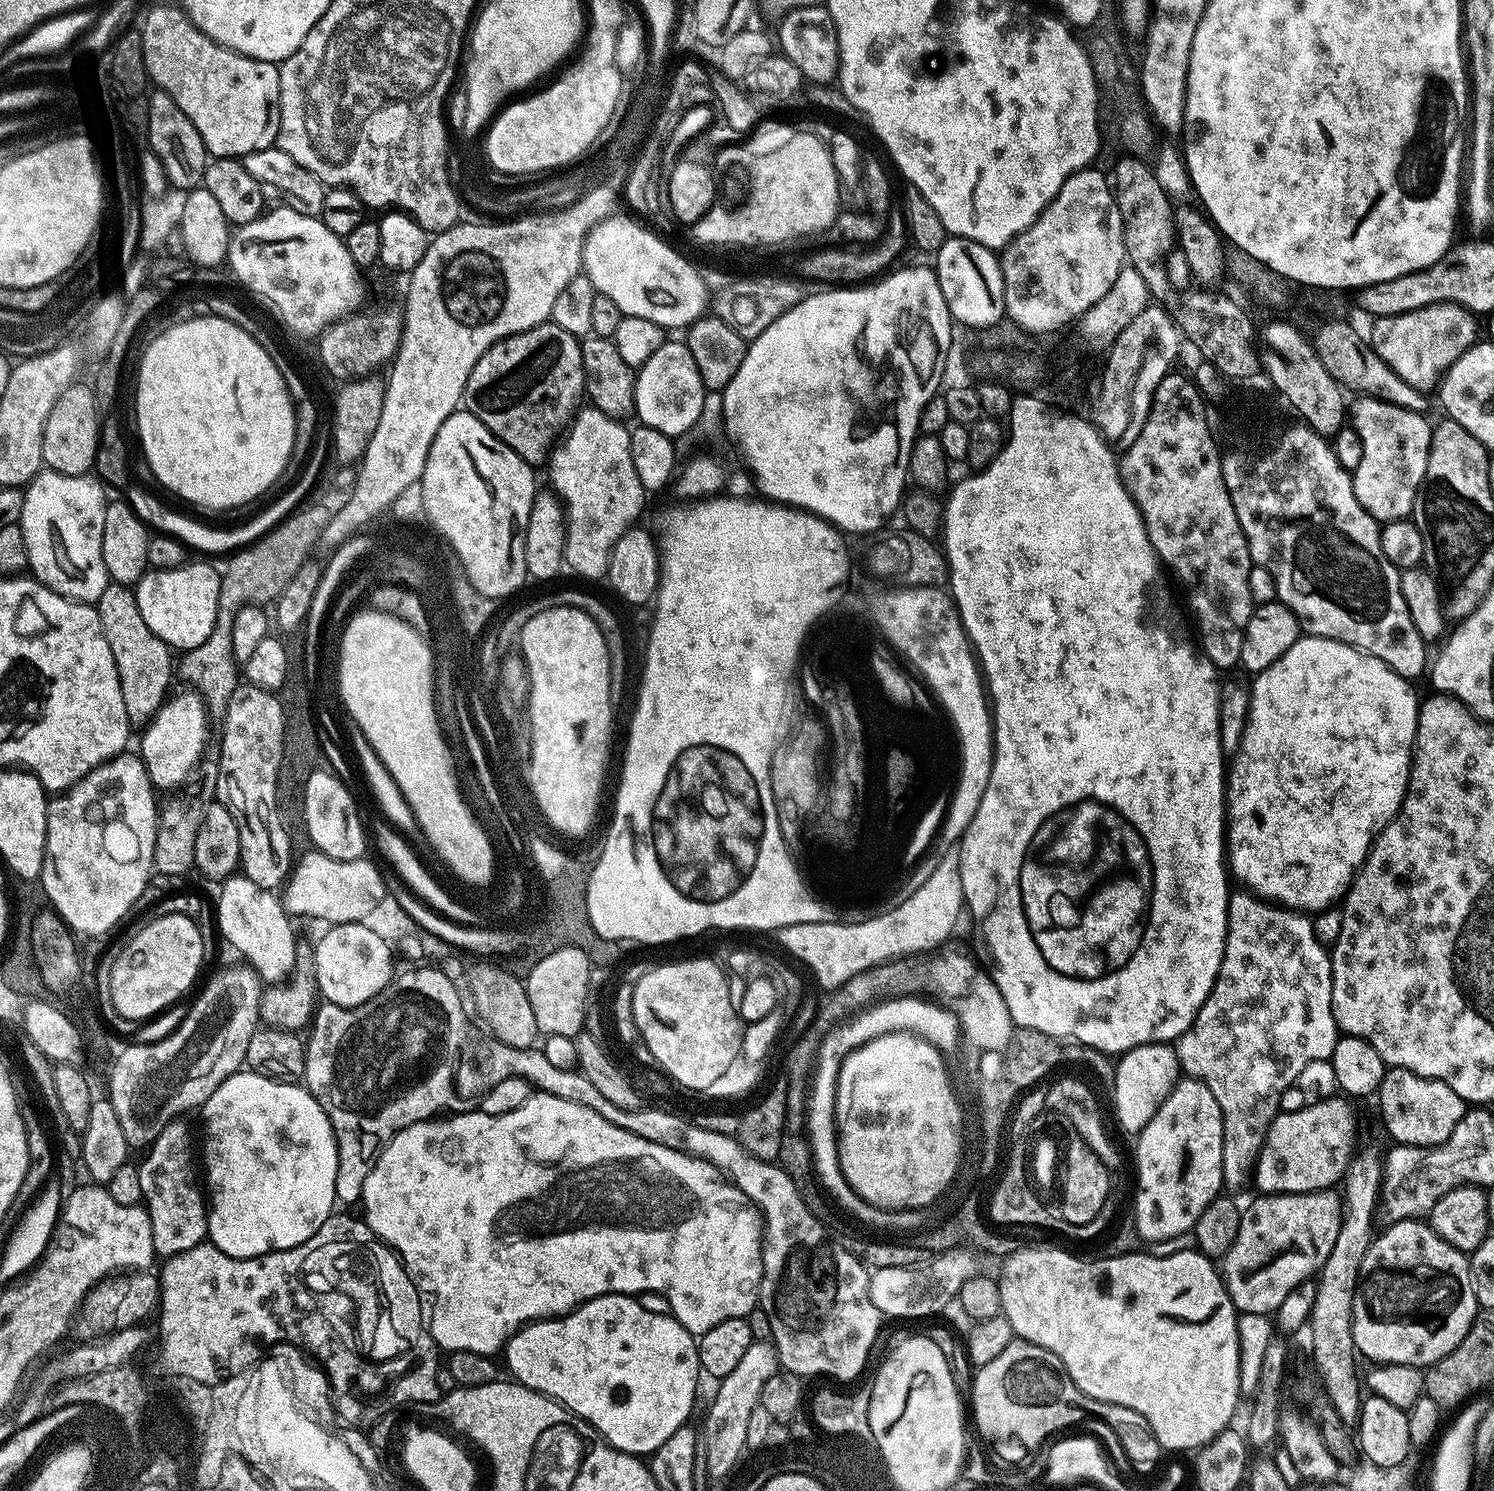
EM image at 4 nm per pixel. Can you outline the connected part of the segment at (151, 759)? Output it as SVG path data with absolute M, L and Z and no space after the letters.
M188 690L190 692L180 692L169 695L165 699L160 709L153 714L152 719L143 725L140 736L140 749L138 755L144 761L148 777L151 778L153 785L157 789L176 788L188 775L197 771L198 765L205 759L204 747L208 744L208 720L210 721L210 712L200 692Z

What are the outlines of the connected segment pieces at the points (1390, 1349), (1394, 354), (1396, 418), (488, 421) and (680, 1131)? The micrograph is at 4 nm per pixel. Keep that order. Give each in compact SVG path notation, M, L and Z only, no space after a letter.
M1397 1220L1387 1225L1389 1228L1384 1233L1377 1235L1373 1239L1372 1244L1366 1250L1366 1258L1362 1258L1362 1266L1360 1267L1361 1279L1356 1293L1354 1294L1354 1306L1352 1307L1352 1333L1354 1334L1354 1342L1356 1343L1357 1353L1361 1357L1364 1356L1368 1362L1381 1364L1405 1364L1411 1368L1419 1368L1421 1370L1428 1367L1429 1364L1438 1362L1442 1358L1446 1358L1446 1354L1450 1354L1450 1350L1454 1350L1454 1346L1458 1346L1458 1342L1462 1342L1462 1338L1466 1338L1466 1334L1470 1330L1470 1326L1474 1322L1474 1318L1478 1313L1478 1305L1476 1295L1474 1294L1474 1286L1472 1285L1472 1266L1469 1257L1465 1253L1458 1251L1454 1246L1450 1246L1450 1242L1446 1242L1438 1233L1432 1229L1431 1223L1419 1220Z
M1431 304L1429 308L1410 310L1406 314L1378 316L1371 321L1370 347L1390 370L1394 370L1394 374L1398 374L1398 378L1428 394L1431 388L1433 391L1439 385L1445 370L1454 366L1454 362L1477 343L1476 320L1468 309L1458 308L1455 304Z
M1364 396L1357 400L1360 401L1350 408L1350 424L1355 428L1358 438L1362 438L1362 462L1358 462L1355 472L1352 473L1354 494L1377 522L1411 517L1416 491L1422 487L1426 474L1433 425L1428 424L1427 415L1394 406L1385 400L1376 399L1375 396Z
M545 322L534 326L530 330L522 330L513 336L507 336L500 340L470 370L470 378L464 387L463 407L482 426L486 426L518 458L533 466L543 465L547 461L558 437L567 429L582 397L584 390L584 371L582 370L582 350L580 340L577 337L566 334L562 326L551 322Z
M422 966L413 967L416 968L413 972L404 972L401 976L399 973L373 1000L368 1000L357 1008L343 1008L324 1002L317 1007L312 1017L310 1031L307 1033L309 1036L306 1036L306 1066L302 1084L318 1102L318 1106L322 1106L334 1130L338 1146L336 1198L341 1205L361 1203L364 1183L378 1162L380 1152L397 1134L406 1130L406 1126L431 1120L437 1114L471 1112L498 1082L511 1076L522 1076L539 1091L554 1094L554 1098L566 1098L566 1102L578 1102L578 1106L586 1106L594 1110L594 1114L602 1114L606 1122L614 1122L614 1126L630 1130L630 1134L638 1138L646 1138L650 1142L658 1142L658 1146L666 1146L670 1150L678 1150L710 1162L732 1181L761 1217L768 1213L768 1167L773 1161L752 1156L735 1138L703 1129L695 1119L687 1120L686 1117L679 1116L676 1110L664 1106L614 1106L614 1102L609 1102L579 1070L558 1070L558 1066L552 1065L539 1047L512 1049L495 1038L488 1038L480 1048L480 1060L476 1060L475 1054L468 1049L468 1018L464 1014L464 1000L456 989L457 981L448 978L440 966L418 967Z

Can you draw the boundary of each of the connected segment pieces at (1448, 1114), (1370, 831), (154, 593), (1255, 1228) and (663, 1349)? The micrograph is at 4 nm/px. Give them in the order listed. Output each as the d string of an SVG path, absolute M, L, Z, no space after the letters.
M1389 1067L1385 1071L1380 1090L1380 1114L1384 1118L1384 1128L1396 1139L1400 1146L1414 1148L1432 1148L1435 1144L1444 1144L1454 1126L1462 1122L1466 1111L1466 1102L1450 1086L1441 1080L1422 1078L1405 1068Z
M1301 635L1298 642L1294 642L1294 646L1290 646L1290 650L1286 650L1286 654L1282 654L1282 658L1278 658L1278 662L1271 664L1266 670L1255 673L1253 684L1250 684L1250 710L1248 711L1248 721L1246 722L1246 730L1242 746L1237 753L1238 759L1232 766L1226 776L1226 860L1230 865L1230 872L1233 877L1236 876L1240 880L1245 880L1257 895L1263 896L1265 899L1277 902L1278 904L1300 911L1305 914L1315 914L1324 908L1333 907L1347 893L1352 880L1356 877L1356 873L1360 871L1364 860L1368 857L1368 851L1372 848L1372 841L1376 839L1377 834L1387 826L1393 816L1397 816L1400 807L1404 801L1404 796L1408 792L1408 775L1412 769L1412 745L1416 743L1416 716L1420 713L1420 705L1418 703L1418 695L1411 688L1409 681L1405 677L1397 674L1389 664L1382 662L1378 658L1374 658L1369 652L1361 652L1358 648L1351 648L1348 644L1343 644L1337 640L1330 638L1322 638L1321 636Z
M189 562L174 570L149 570L134 586L142 618L169 649L187 650L202 646L214 630L218 614L220 572L208 564Z
M1336 1190L1257 1195L1249 1208L1241 1211L1237 1237L1222 1257L1222 1279L1237 1313L1264 1316L1275 1313L1282 1302L1286 1302L1286 1294L1299 1288L1304 1281L1313 1279L1323 1268L1326 1258L1330 1258L1334 1242L1338 1242L1341 1215L1342 1196Z
M613 1294L611 1296L599 1296L593 1300L587 1300L579 1308L572 1309L567 1316L557 1316L551 1320L537 1320L529 1322L508 1338L506 1347L503 1349L502 1356L508 1359L508 1368L511 1379L518 1384L524 1384L530 1390L541 1392L551 1400L556 1400L564 1405L568 1411L575 1416L581 1416L591 1428L603 1436L604 1441L611 1448L618 1449L619 1452L629 1452L632 1456L641 1458L649 1454L656 1453L679 1427L689 1423L688 1415L692 1412L692 1407L696 1404L696 1379L702 1376L700 1367L700 1350L697 1337L677 1322L675 1316L660 1312L651 1312L644 1304L639 1304L637 1297L632 1294Z

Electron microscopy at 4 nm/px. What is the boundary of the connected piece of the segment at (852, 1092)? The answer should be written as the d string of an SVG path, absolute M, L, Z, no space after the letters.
M887 1032L884 1036L876 1036L852 1049L852 1052L843 1057L839 1072L836 1075L836 1150L839 1166L845 1181L853 1190L877 1209L891 1209L893 1212L904 1212L908 1209L924 1210L937 1203L939 1196L952 1184L956 1171L962 1168L961 1156L963 1148L959 1146L959 1133L966 1126L966 1120L960 1117L958 1096L948 1091L948 1083L944 1077L941 1065L946 1061L944 1053L939 1052L931 1041L914 1032Z

